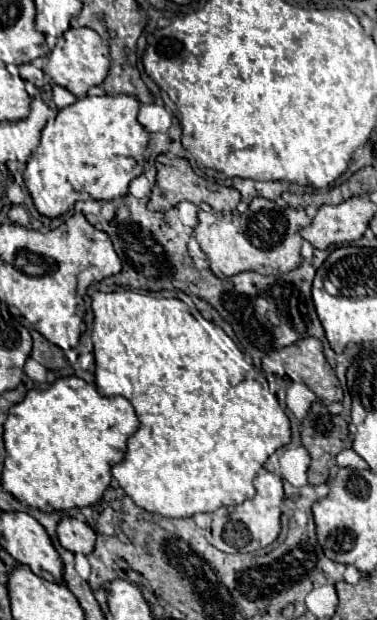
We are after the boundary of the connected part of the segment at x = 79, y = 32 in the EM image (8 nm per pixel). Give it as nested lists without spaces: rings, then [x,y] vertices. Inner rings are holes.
[[[69,28],[67,34],[63,34],[57,40],[57,46],[51,53],[35,59],[32,63],[41,68],[44,73],[59,86],[73,92],[77,98],[85,98],[87,90],[91,86],[99,86],[110,69],[109,45],[104,45],[99,34],[91,28]]]

